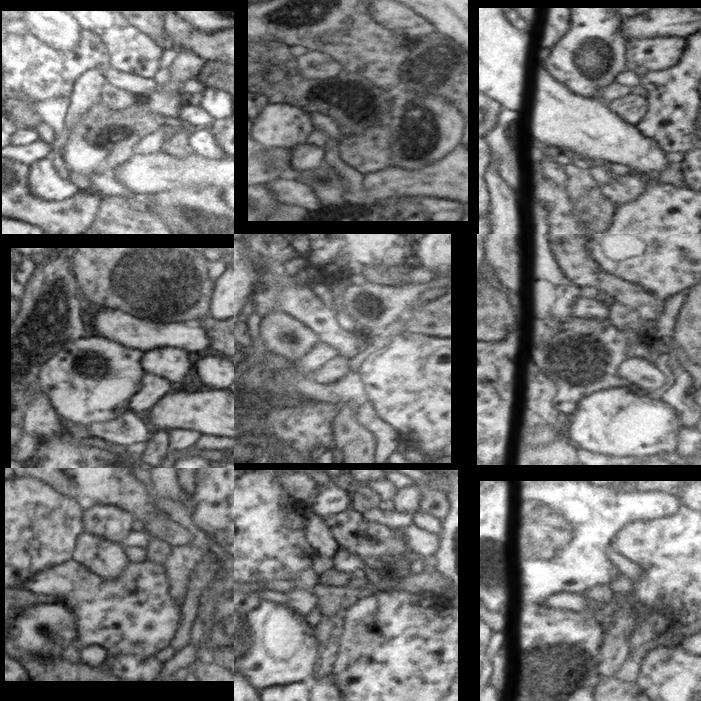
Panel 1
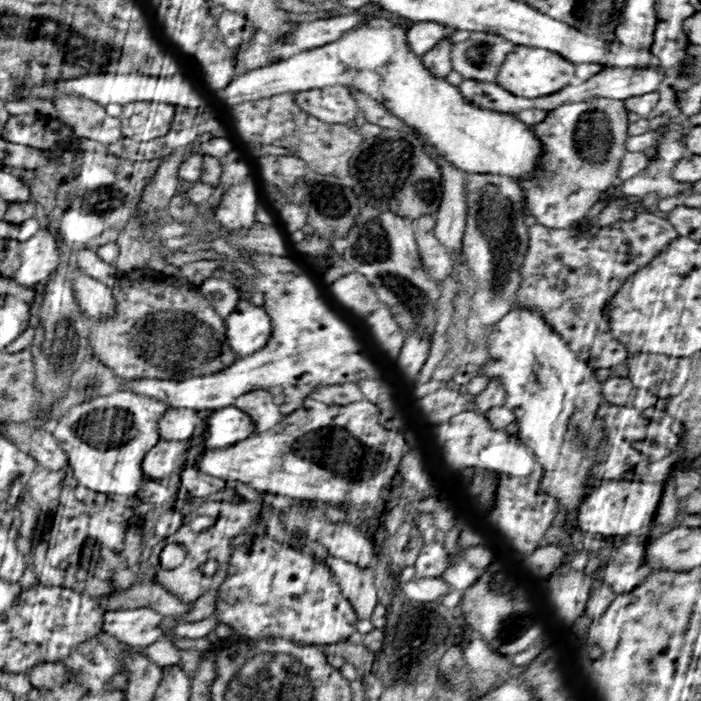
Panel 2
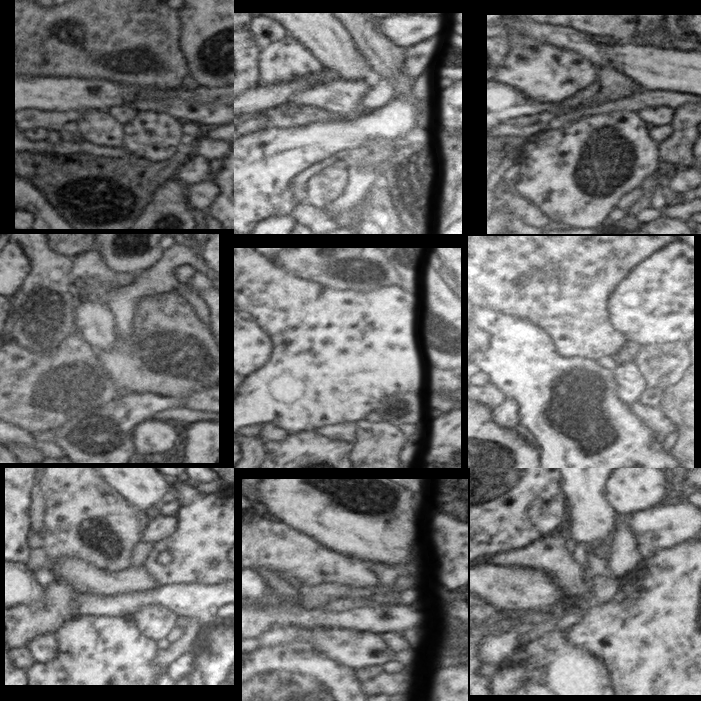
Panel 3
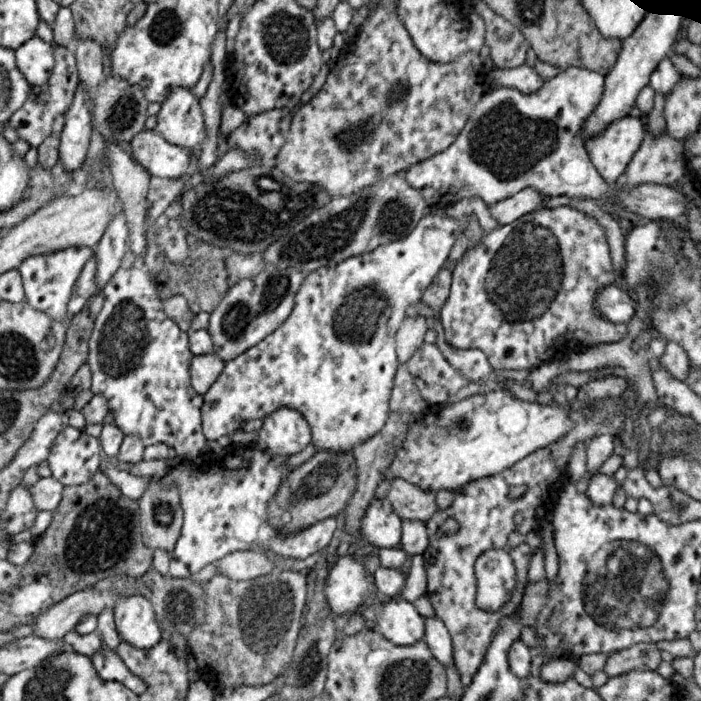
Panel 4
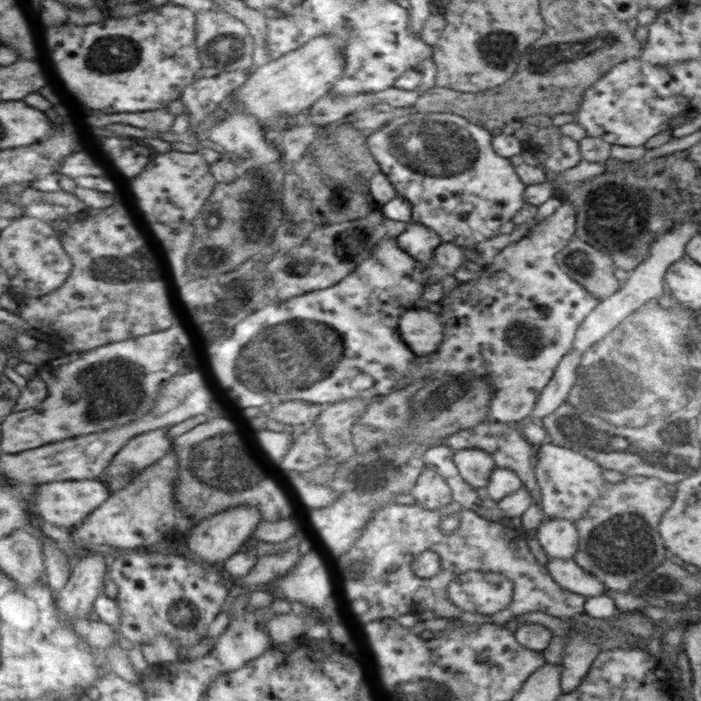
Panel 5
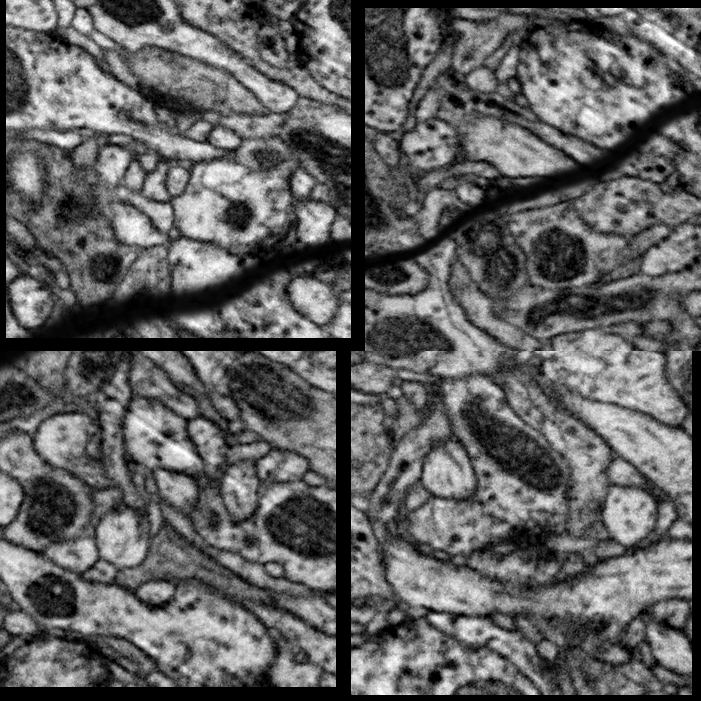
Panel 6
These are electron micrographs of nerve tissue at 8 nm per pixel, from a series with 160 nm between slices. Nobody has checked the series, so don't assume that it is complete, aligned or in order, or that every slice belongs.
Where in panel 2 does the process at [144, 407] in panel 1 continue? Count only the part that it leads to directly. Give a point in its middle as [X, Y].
[160, 463]

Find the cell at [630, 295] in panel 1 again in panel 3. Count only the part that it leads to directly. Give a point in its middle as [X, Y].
[663, 365]

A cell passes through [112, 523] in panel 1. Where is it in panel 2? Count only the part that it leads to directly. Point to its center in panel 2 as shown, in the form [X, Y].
[138, 628]

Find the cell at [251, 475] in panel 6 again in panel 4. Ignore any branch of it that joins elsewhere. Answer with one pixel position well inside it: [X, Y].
[413, 503]

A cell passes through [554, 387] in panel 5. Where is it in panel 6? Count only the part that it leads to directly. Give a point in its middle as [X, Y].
[145, 378]

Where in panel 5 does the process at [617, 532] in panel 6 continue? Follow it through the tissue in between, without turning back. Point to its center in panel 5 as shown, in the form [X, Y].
[64, 504]

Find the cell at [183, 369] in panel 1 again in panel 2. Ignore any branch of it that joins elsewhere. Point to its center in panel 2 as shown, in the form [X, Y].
[178, 424]

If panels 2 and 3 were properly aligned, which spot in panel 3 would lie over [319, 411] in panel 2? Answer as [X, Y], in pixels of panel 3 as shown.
[305, 444]

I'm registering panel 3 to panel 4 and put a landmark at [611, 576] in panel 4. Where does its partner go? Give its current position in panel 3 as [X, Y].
[283, 695]

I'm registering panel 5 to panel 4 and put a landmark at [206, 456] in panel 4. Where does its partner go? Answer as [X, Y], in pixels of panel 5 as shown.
[499, 270]

